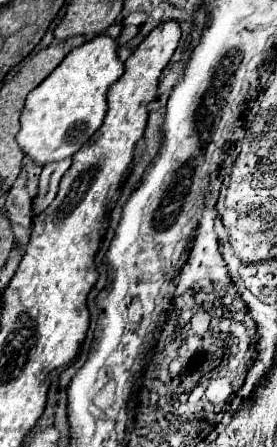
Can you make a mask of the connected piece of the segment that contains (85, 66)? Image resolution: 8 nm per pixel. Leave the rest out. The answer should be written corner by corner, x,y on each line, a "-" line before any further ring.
98,35
84,43
28,93
16,141
26,157
36,165
48,165
72,157
102,125
106,115
106,91
122,75
124,63
116,55
116,43
108,35

